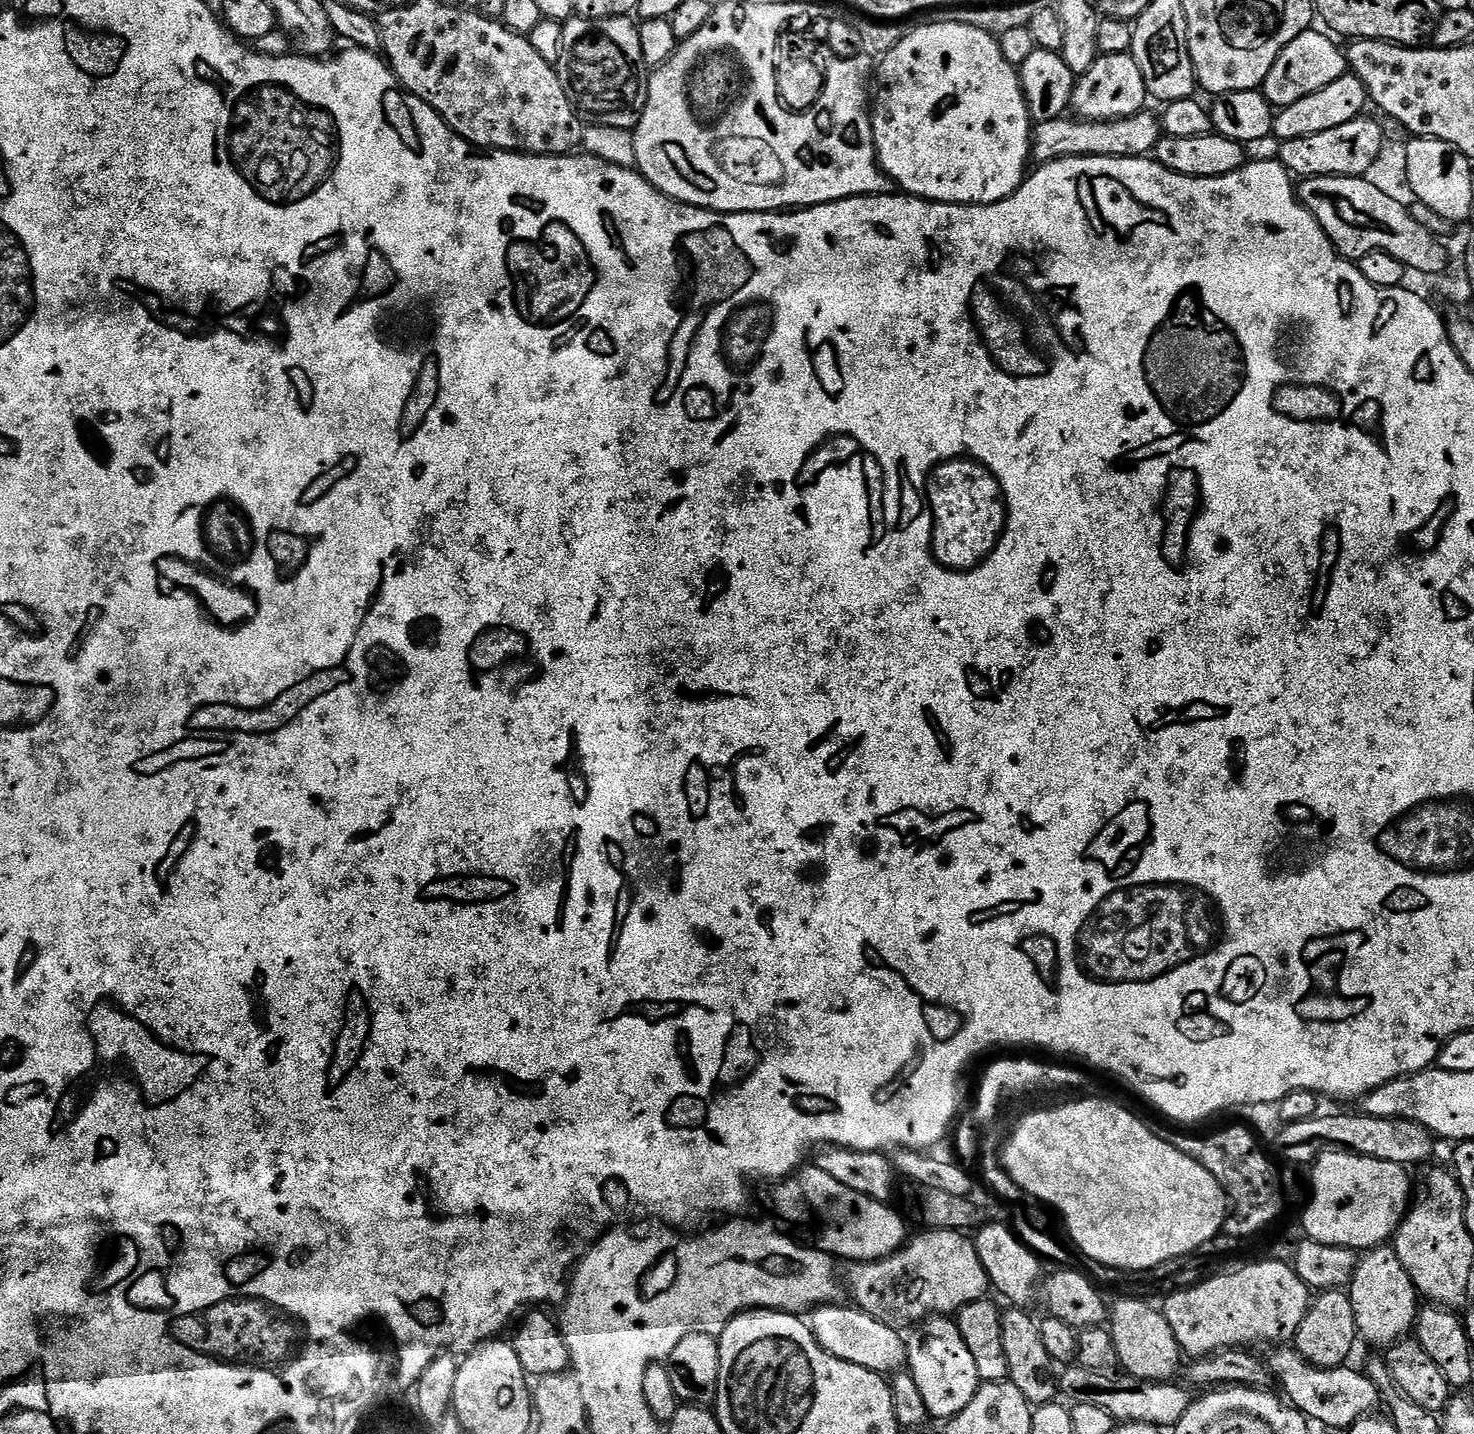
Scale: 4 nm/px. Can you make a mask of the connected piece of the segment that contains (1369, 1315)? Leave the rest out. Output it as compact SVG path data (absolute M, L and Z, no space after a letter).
M1395 1247L1369 1248L1357 1259L1350 1295L1356 1330L1363 1339L1365 1336L1372 1344L1391 1346L1413 1331L1418 1315L1418 1293L1410 1274L1406 1274L1406 1266L1398 1262Z

